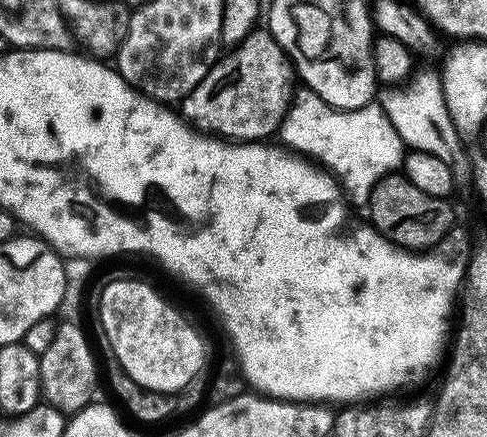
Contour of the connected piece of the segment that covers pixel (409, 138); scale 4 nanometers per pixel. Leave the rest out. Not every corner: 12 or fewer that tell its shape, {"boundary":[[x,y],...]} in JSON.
{"boundary":[[436,76],[393,101],[410,150],[460,166],[463,137]]}

